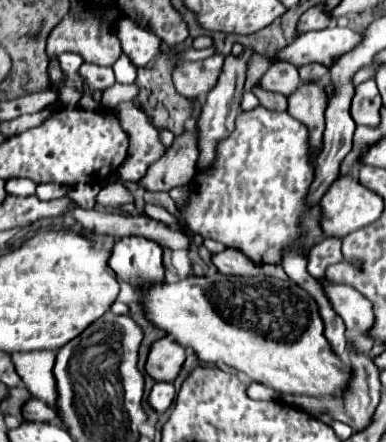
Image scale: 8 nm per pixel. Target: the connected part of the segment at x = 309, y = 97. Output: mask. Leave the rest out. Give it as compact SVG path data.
M302 84L292 96L288 96L288 114L308 126L310 144L316 152L322 148L326 104L328 96L324 94L324 86L318 84Z

